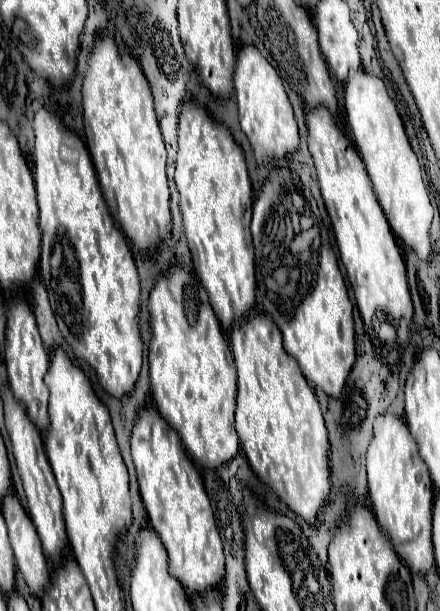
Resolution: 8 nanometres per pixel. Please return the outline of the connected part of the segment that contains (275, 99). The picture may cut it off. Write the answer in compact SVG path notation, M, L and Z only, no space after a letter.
M246 45L238 53L236 71L234 71L234 91L238 101L240 127L248 137L260 165L264 159L282 157L298 149L298 141L300 141L298 125L296 125L288 95L284 91L282 79L254 45Z

